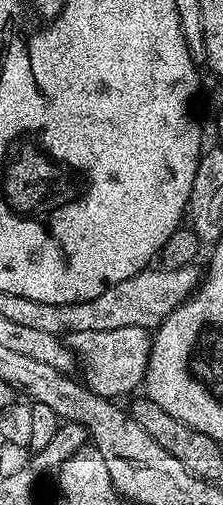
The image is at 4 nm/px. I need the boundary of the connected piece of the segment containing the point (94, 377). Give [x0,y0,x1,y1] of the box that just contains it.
[65,327,151,399]

